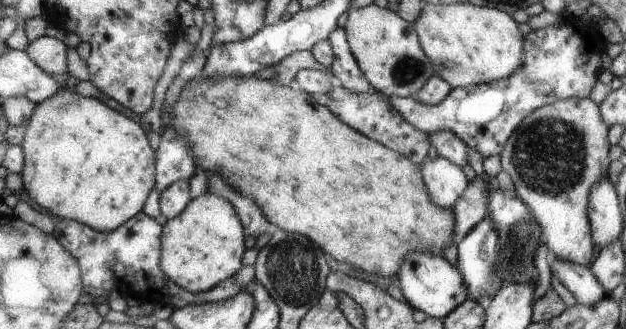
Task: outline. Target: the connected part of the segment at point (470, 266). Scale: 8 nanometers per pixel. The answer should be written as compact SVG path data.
M488 216L481 220L467 236L457 242L457 249L459 251L457 267L465 280L469 297L477 303L481 303L482 299L486 297L492 297L502 288L500 279L493 268L498 258L499 246L500 239L498 238L494 223Z

